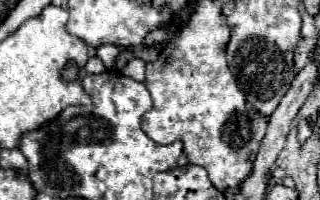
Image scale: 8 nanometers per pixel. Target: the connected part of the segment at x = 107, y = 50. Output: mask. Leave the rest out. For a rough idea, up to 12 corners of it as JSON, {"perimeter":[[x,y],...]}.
{"perimeter":[[100,46],[96,56],[110,70],[118,56],[118,48]]}

